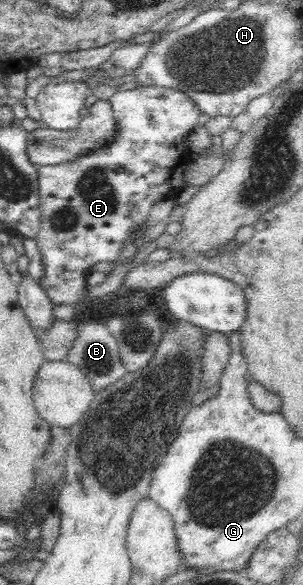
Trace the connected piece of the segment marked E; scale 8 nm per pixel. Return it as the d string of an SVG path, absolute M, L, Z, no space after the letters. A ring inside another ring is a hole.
M141 86L134 90L125 90L125 92L115 91L109 95L109 101L111 103L111 112L114 112L115 123L117 123L117 134L111 143L108 143L103 149L81 156L79 159L61 162L61 164L51 164L51 167L37 168L41 216L39 232L34 239L41 253L44 268L44 275L39 279L39 285L51 299L51 302L57 306L77 306L79 302L83 302L87 298L88 283L86 274L93 269L94 264L97 264L97 262L117 260L123 243L129 241L129 236L131 236L135 227L145 222L151 207L162 198L173 198L185 186L183 173L187 163L193 159L191 150L188 147L188 137L197 126L198 118L202 112L196 108L190 98L185 96L184 92L175 91L171 88Z

